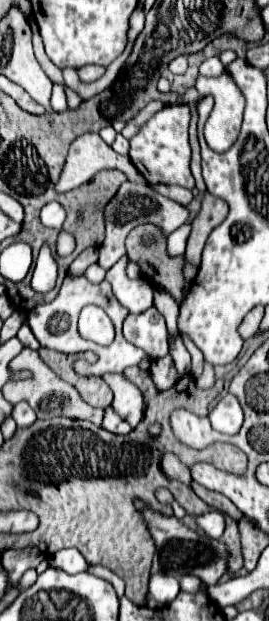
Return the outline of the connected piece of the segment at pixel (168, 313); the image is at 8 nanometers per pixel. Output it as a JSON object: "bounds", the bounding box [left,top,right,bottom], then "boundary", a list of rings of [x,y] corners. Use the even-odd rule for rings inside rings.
{"bounds":[153,288,181,336],"boundary":[[[155,288],[155,304],[153,304],[167,320],[167,328],[169,332],[173,332],[173,336],[179,336],[181,332],[177,332],[177,312],[179,312],[179,306],[173,298],[169,298],[165,294],[165,290],[161,288]]]}

